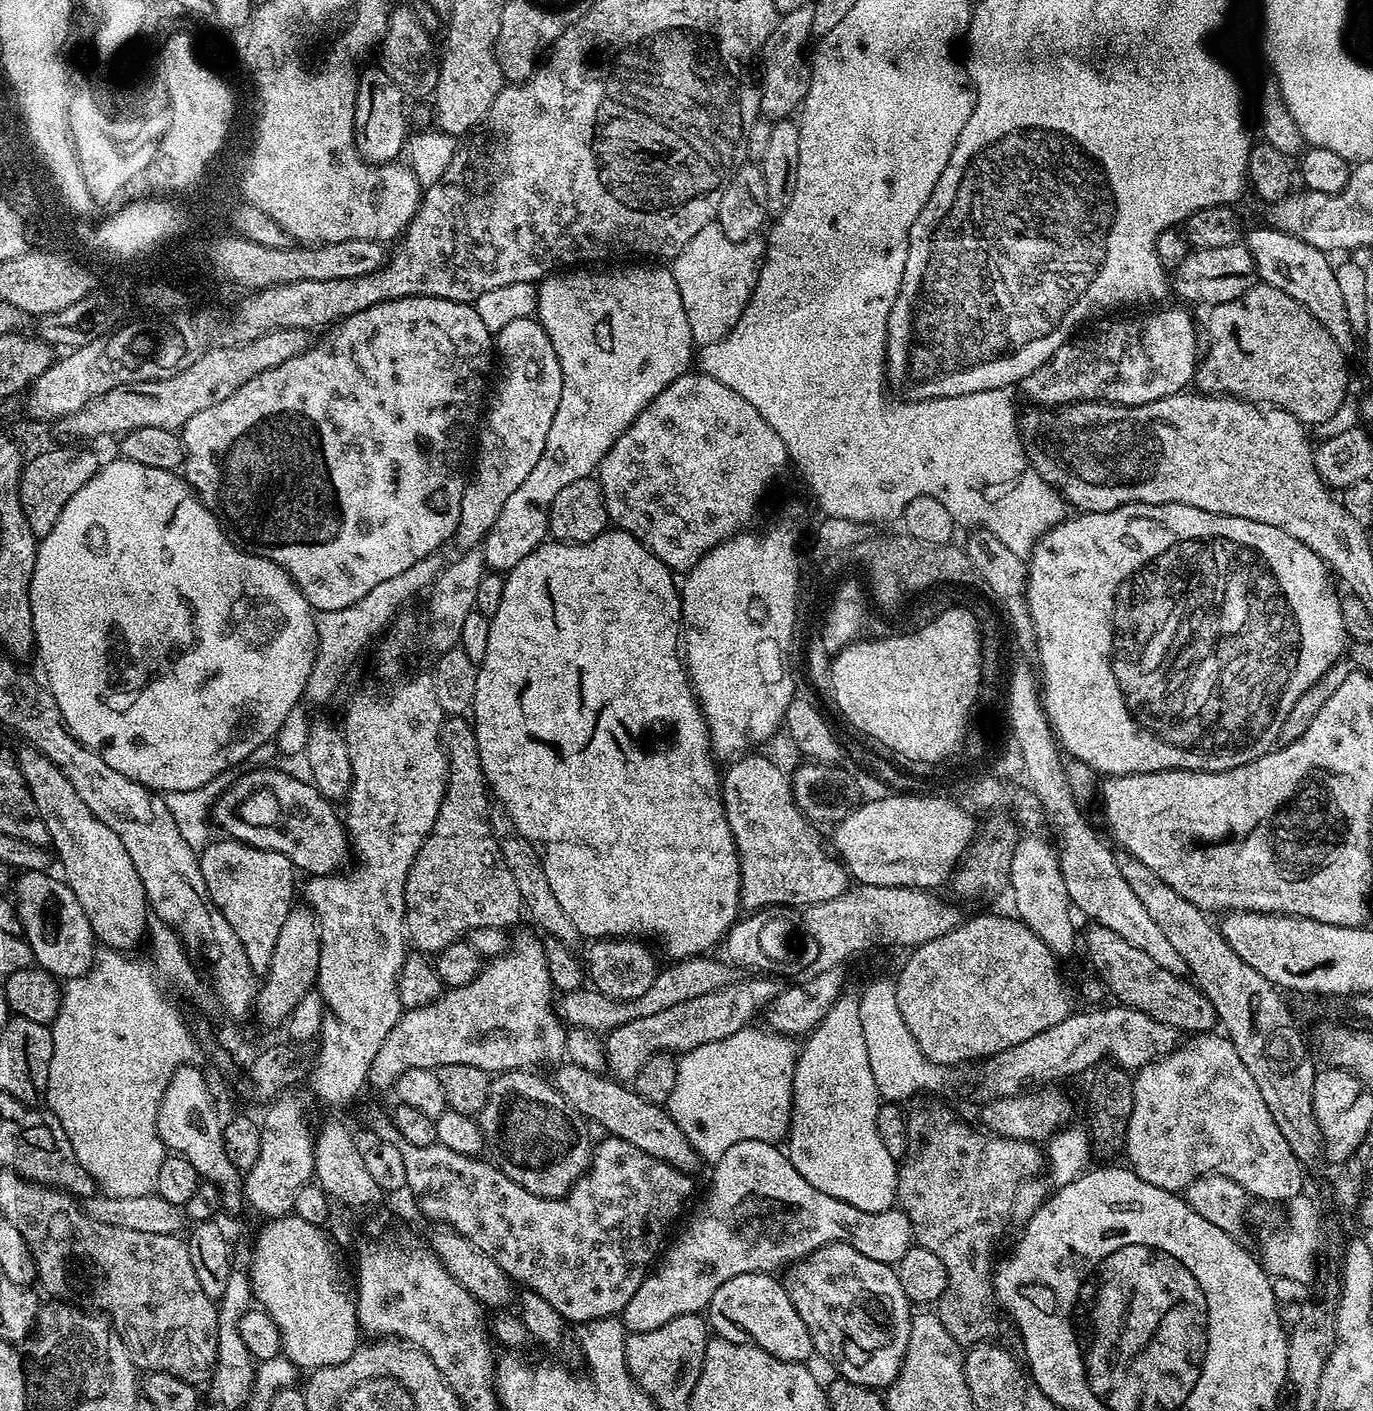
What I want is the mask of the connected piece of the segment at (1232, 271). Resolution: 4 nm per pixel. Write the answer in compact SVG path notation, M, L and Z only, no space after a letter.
M1237 242L1230 246L1214 246L1213 248L1197 248L1189 251L1186 258L1174 269L1170 276L1170 288L1173 293L1177 292L1189 305L1204 304L1211 306L1230 302L1252 285L1257 283L1255 260L1251 256L1248 246L1244 242Z

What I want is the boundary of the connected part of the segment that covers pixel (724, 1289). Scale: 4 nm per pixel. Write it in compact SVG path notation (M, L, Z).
M769 1273L738 1274L738 1278L730 1278L730 1282L718 1286L710 1305L711 1312L710 1324L715 1335L731 1344L741 1343L740 1332L745 1332L748 1335L745 1337L756 1347L766 1350L774 1358L795 1364L808 1362L816 1348L813 1329L794 1306L789 1289L783 1288Z

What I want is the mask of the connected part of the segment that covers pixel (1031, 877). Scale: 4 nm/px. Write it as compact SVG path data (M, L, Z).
M1047 839L1028 841L1021 845L1015 868L1016 892L1019 901L1015 904L1015 915L1029 930L1058 958L1065 958L1078 948L1076 920L1072 899L1066 888L1066 878L1062 876L1060 853L1055 843Z

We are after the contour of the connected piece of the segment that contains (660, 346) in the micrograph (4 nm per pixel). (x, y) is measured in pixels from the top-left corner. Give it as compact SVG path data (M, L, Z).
M628 266L610 272L584 271L588 270L560 272L549 275L537 287L536 316L541 326L544 327L544 333L547 334L554 346L556 361L558 362L558 366L562 366L562 382L564 386L562 388L562 398L554 416L554 422L550 424L550 434L546 440L546 450L538 462L538 466L534 466L534 470L530 472L530 478L526 478L526 482L522 482L522 486L506 500L506 506L503 507L498 522L494 522L492 529L484 535L484 543L482 545L484 562L496 574L507 574L511 568L518 566L524 558L549 539L548 523L550 522L550 508L554 500L558 498L558 494L562 494L562 490L566 490L566 486L570 486L574 482L589 479L599 469L600 464L604 461L604 455L616 444L616 439L640 417L640 413L647 409L649 402L658 394L662 394L662 390L666 390L666 386L670 386L679 376L685 375L691 369L688 367L691 364L693 367L694 364L694 341L691 334L690 318L686 317L685 306L682 305L682 296L678 291L678 284L674 281L674 276L669 267Z

